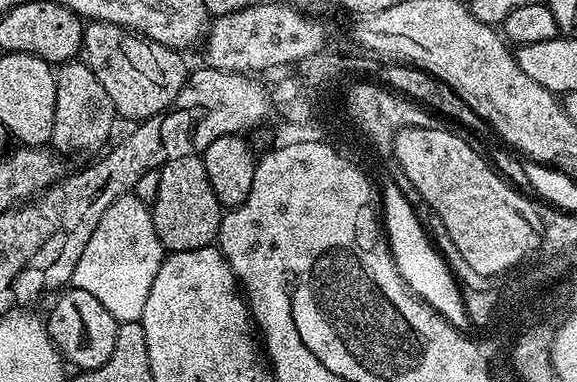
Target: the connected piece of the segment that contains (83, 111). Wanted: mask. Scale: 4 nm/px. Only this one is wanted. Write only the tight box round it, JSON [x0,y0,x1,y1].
[51,61,118,157]

